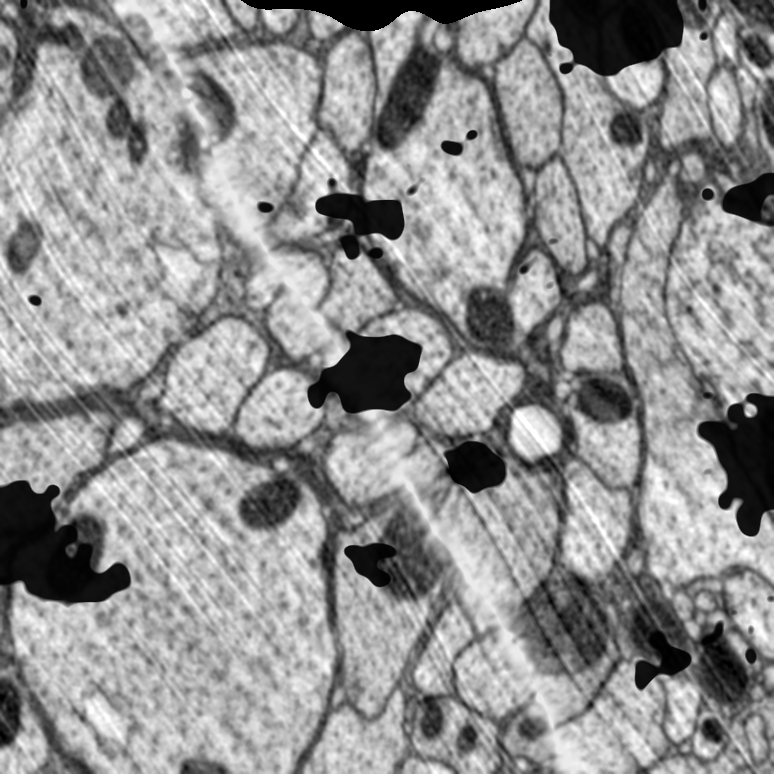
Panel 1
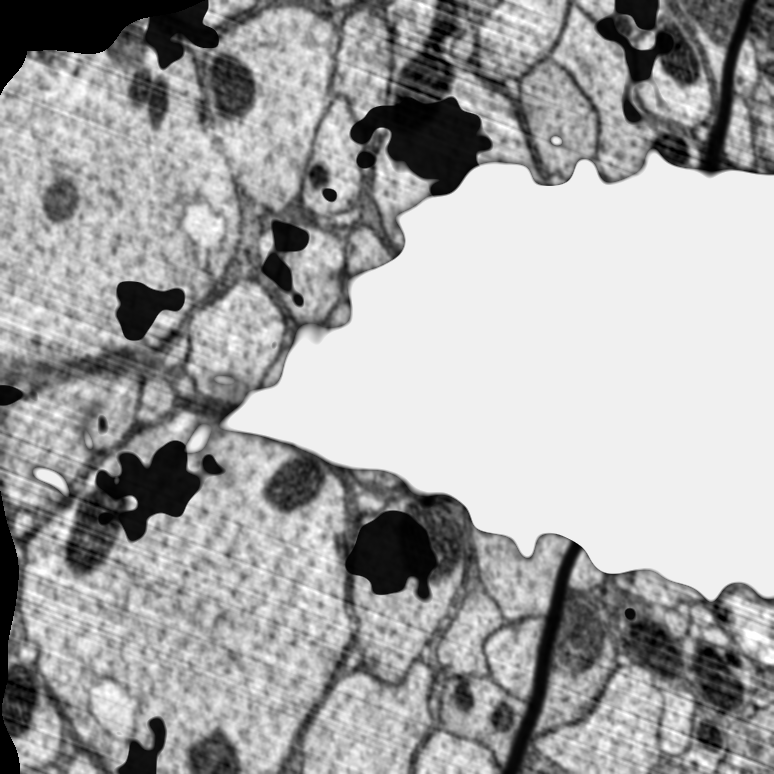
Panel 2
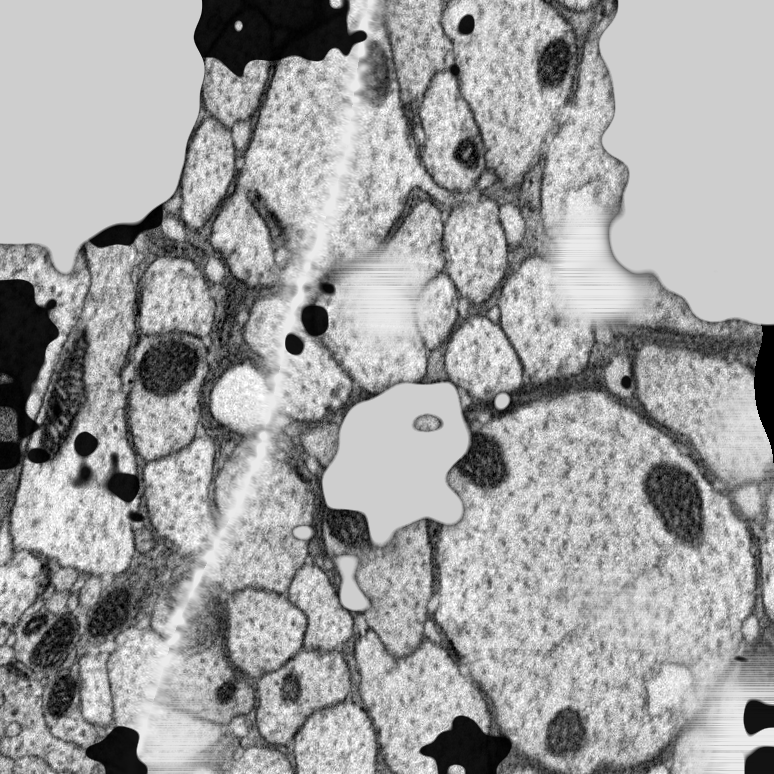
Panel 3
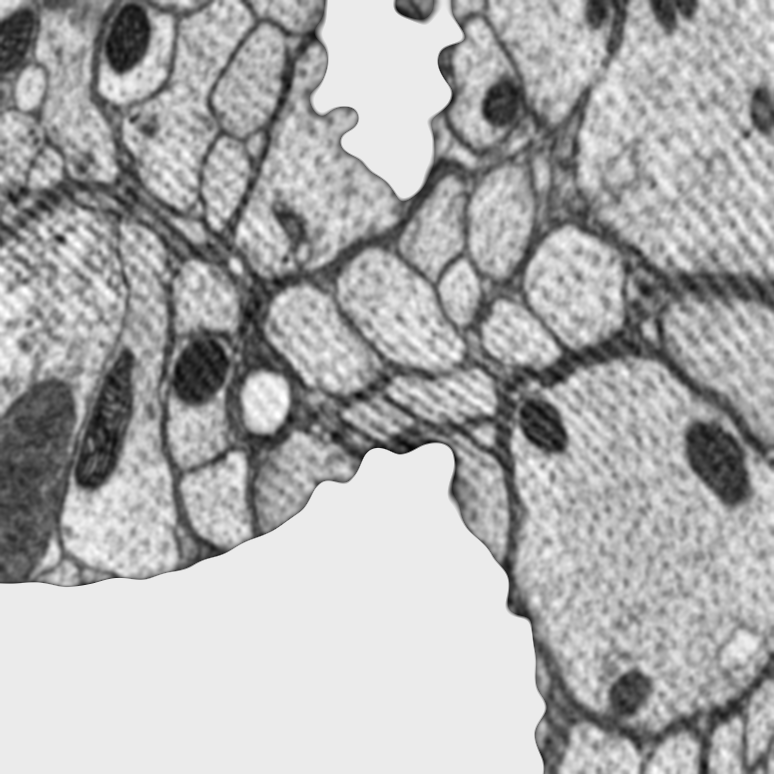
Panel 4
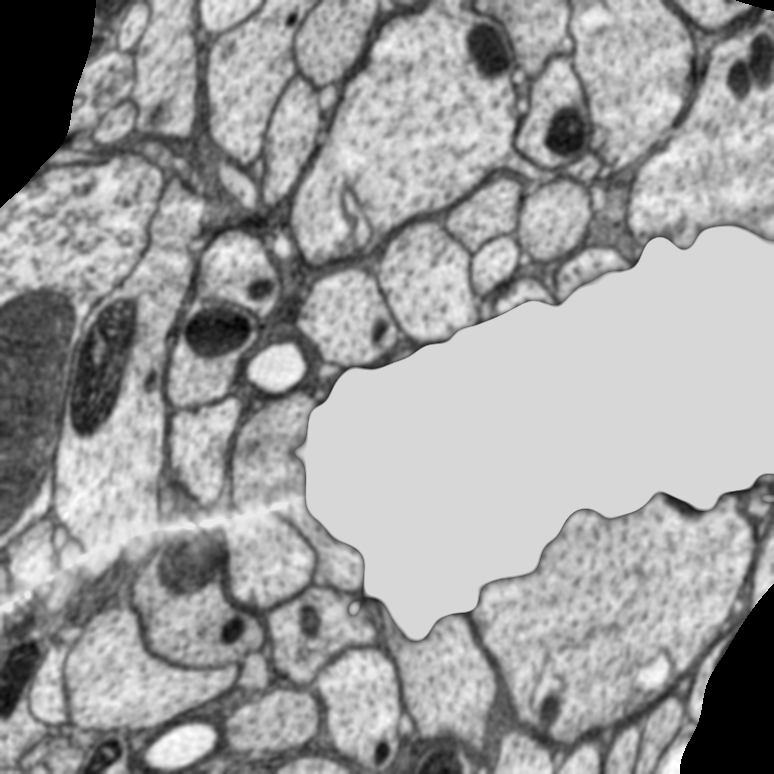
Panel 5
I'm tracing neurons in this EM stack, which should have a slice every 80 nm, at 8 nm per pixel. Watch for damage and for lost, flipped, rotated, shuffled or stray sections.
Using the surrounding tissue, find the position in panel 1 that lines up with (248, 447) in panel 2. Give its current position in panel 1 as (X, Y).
(227, 463)

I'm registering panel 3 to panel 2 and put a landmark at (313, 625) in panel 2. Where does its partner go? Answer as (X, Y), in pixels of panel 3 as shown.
(473, 607)

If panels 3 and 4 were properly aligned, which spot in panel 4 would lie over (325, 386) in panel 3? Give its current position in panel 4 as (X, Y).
(359, 369)

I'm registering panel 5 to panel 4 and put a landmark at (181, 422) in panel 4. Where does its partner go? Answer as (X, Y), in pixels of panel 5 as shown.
(183, 370)

